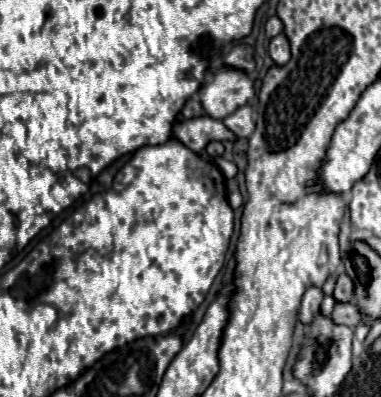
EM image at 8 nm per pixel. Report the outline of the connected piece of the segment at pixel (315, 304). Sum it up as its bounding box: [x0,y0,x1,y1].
[300,285,324,323]

